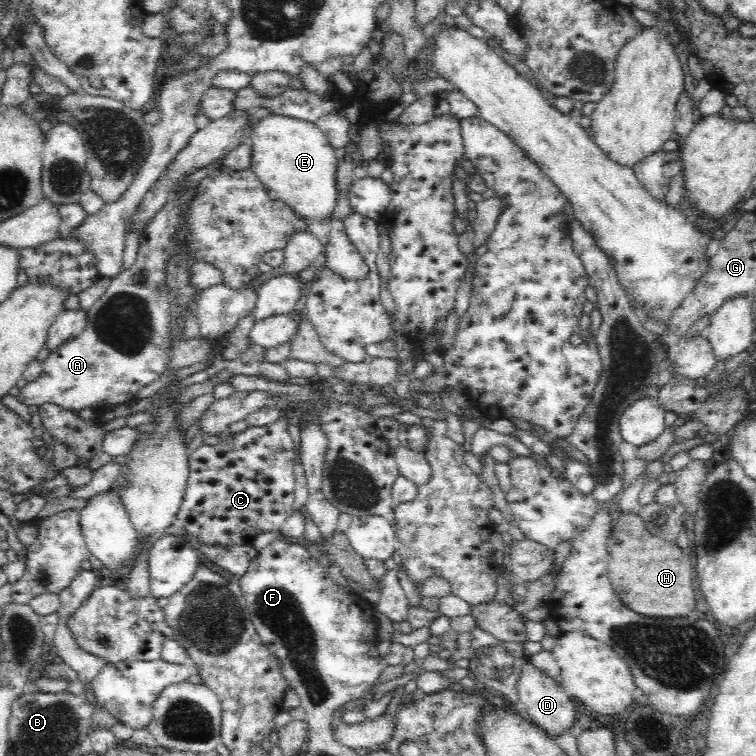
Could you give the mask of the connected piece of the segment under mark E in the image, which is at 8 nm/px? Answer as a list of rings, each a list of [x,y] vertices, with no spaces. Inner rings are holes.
[[[271,114],[254,125],[249,134],[251,166],[255,178],[273,190],[302,218],[322,220],[336,205],[335,172],[338,158],[324,133],[314,122]]]

